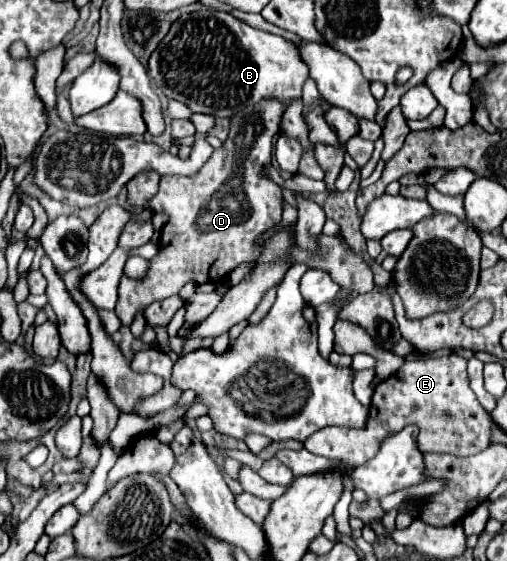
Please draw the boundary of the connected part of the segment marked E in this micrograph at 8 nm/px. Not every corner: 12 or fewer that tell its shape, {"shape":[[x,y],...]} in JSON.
{"shape":[[459,355],[405,361],[377,383],[367,427],[313,433],[309,453],[351,467],[415,423],[421,453],[491,443]]}

